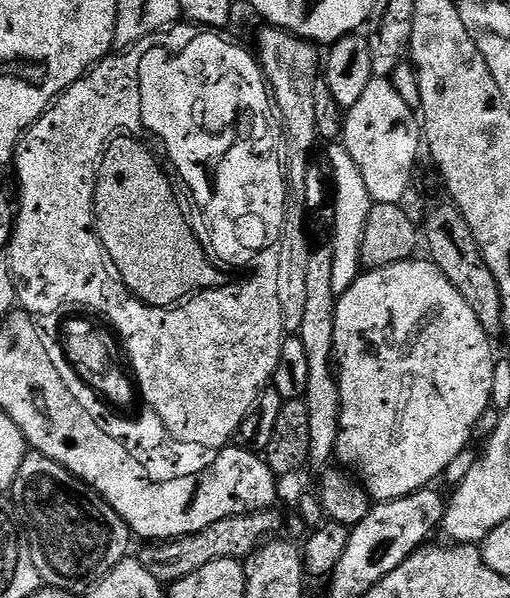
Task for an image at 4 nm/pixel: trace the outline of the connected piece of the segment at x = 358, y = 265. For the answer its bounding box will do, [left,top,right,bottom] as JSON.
[326,142,372,297]

